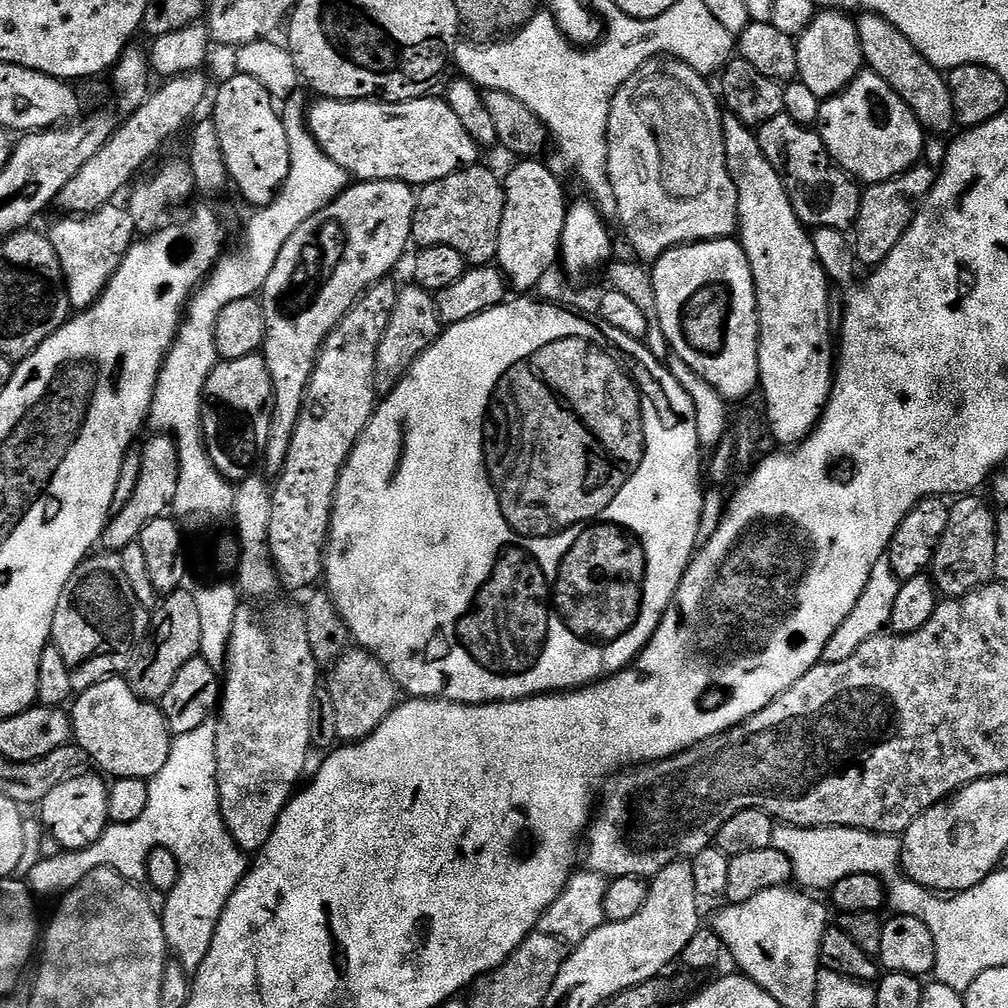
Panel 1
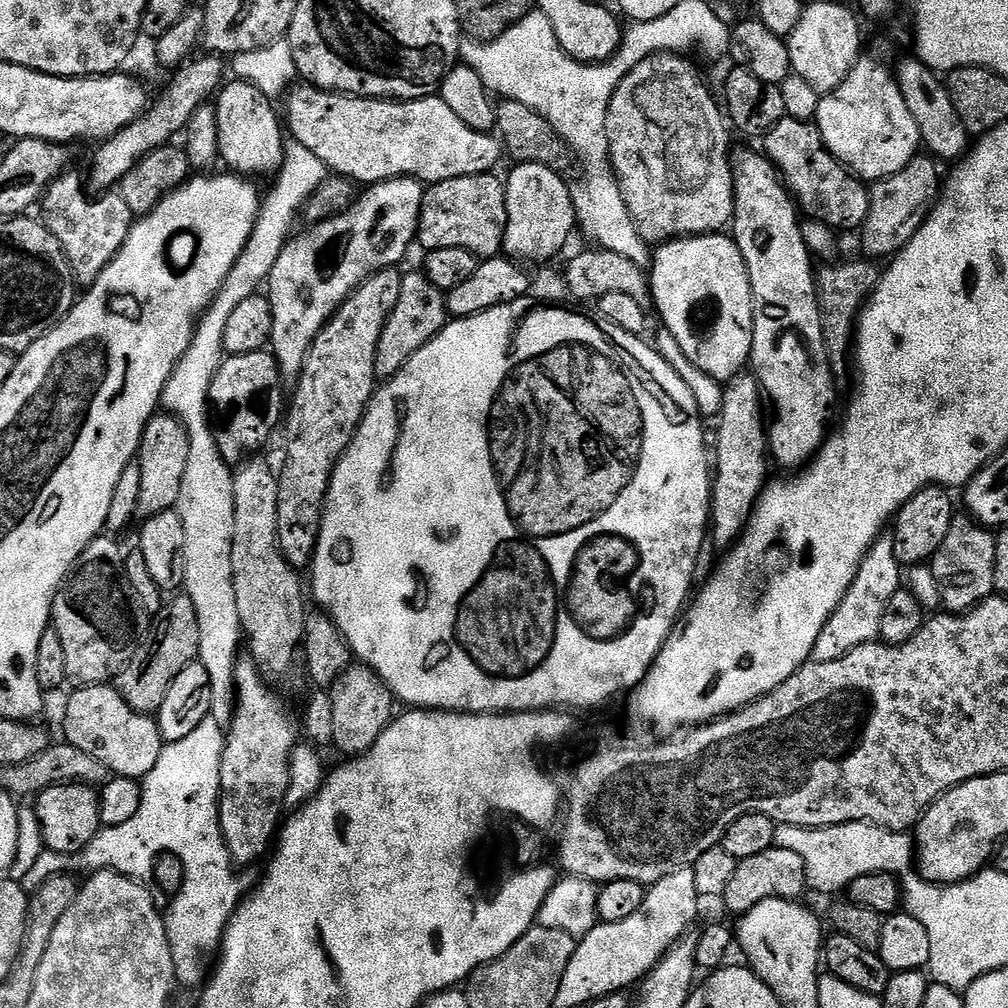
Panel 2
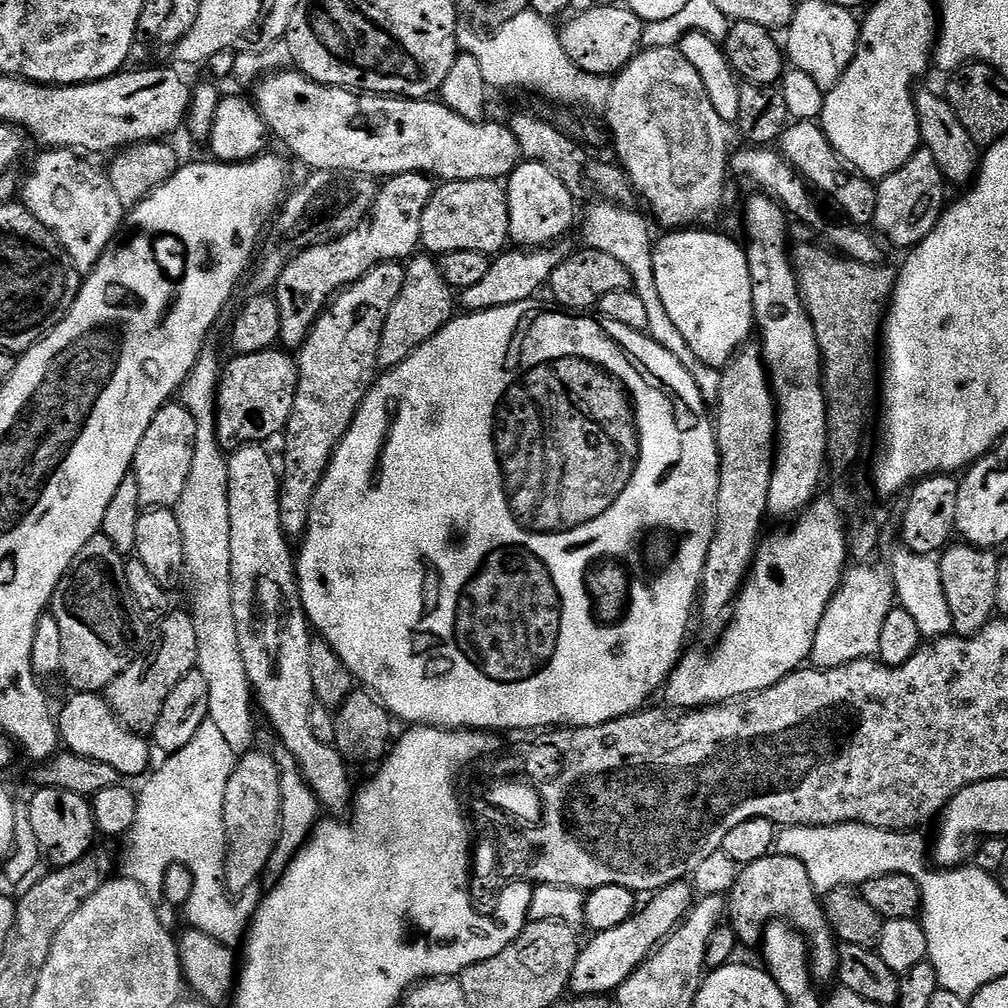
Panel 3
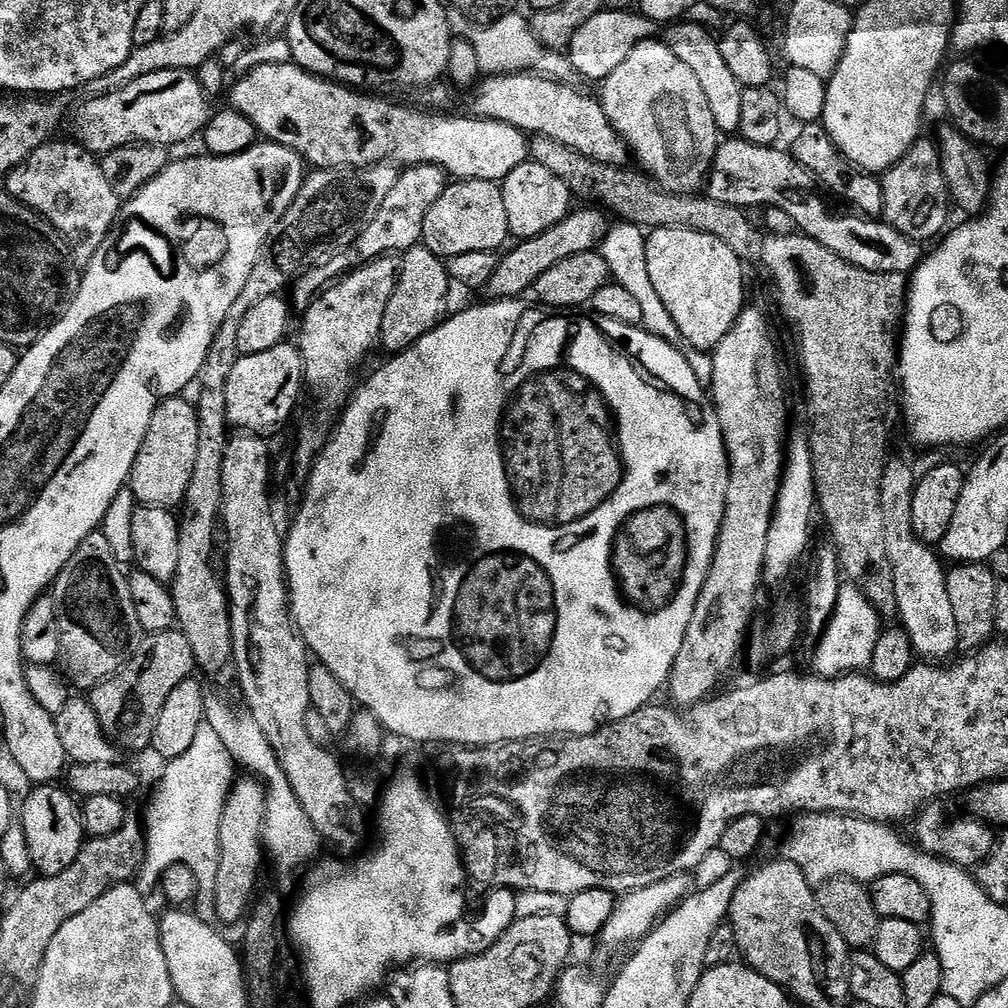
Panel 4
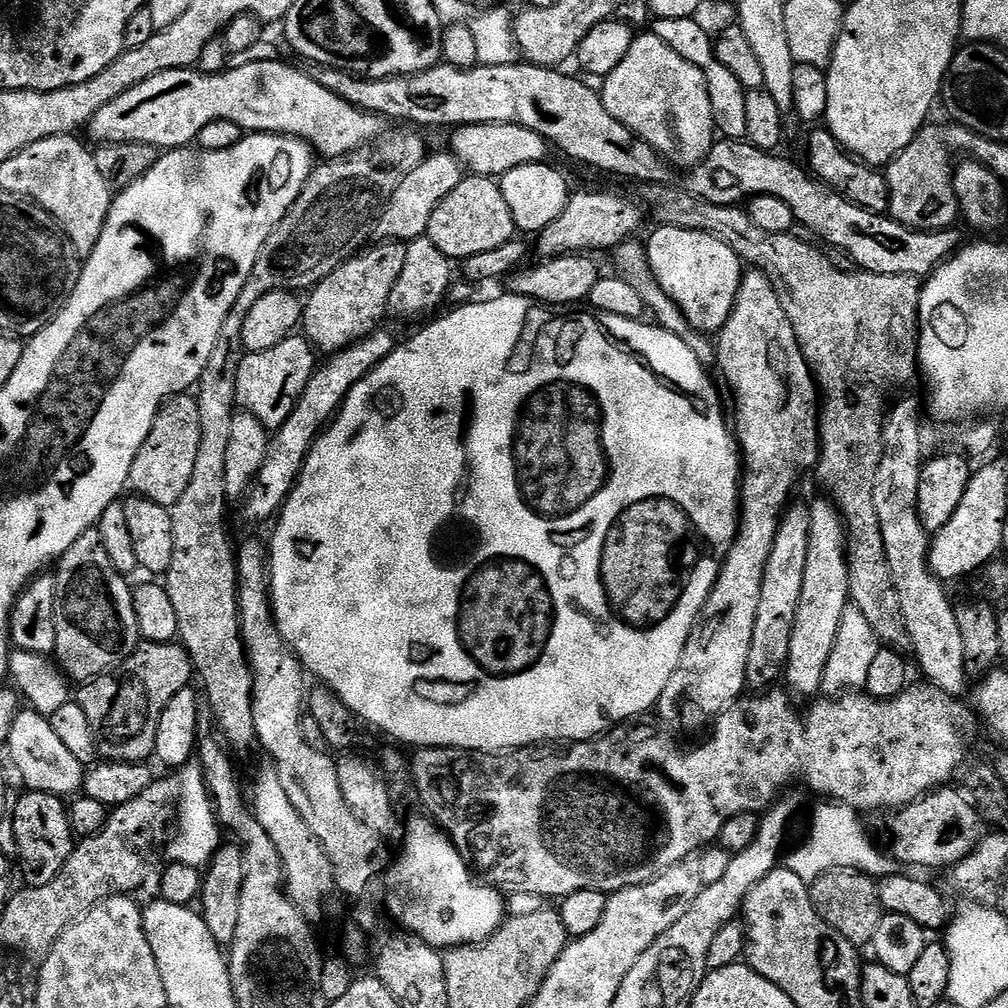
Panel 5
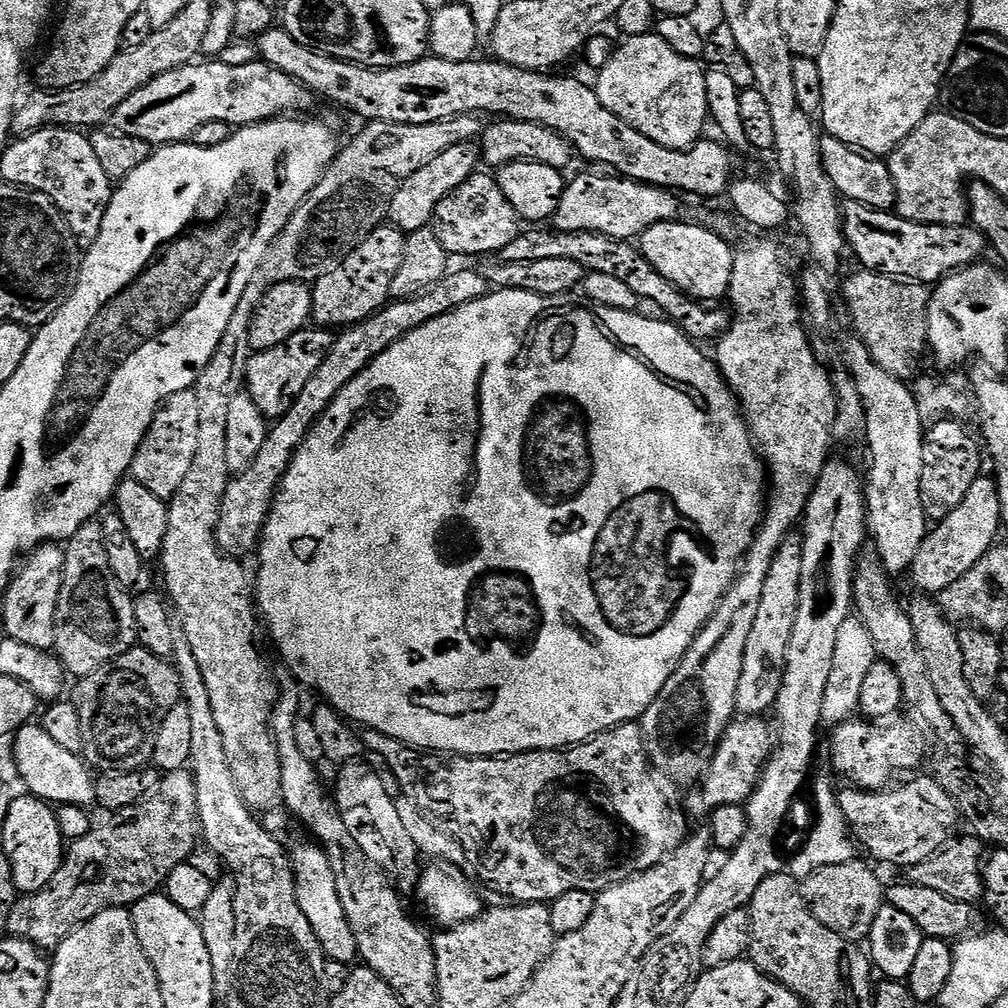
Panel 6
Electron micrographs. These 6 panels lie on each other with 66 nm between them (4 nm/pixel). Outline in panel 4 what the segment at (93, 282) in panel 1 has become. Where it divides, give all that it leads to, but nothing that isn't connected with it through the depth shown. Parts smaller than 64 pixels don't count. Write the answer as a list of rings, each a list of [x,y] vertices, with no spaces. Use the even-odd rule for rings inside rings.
[[[53,139],[34,150],[30,158],[8,173],[6,192],[54,226],[56,233],[68,243],[77,265],[86,266],[116,225],[122,201],[118,194],[114,194],[114,186],[106,182],[100,160],[80,143],[67,144],[60,139]]]

